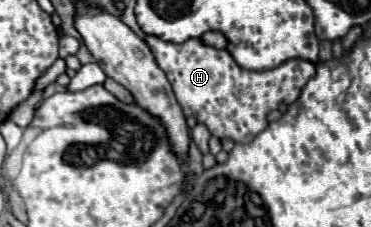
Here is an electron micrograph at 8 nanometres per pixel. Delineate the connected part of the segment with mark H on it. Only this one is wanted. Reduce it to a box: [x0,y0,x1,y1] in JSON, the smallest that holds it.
[145,35,317,143]

